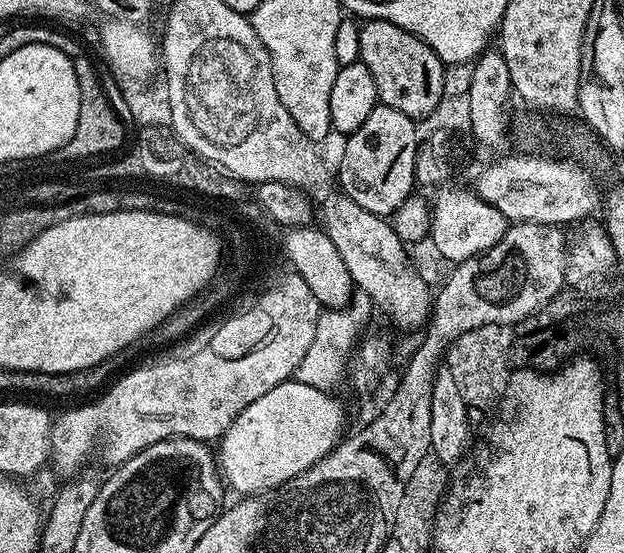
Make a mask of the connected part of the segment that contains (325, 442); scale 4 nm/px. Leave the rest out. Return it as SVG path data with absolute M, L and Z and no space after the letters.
M295 379L272 387L272 391L268 391L268 395L260 395L256 403L248 403L248 407L240 411L238 418L217 442L216 460L225 484L242 493L238 495L264 493L283 485L326 457L326 449L330 449L330 445L334 445L334 437L338 437L338 425L342 425L342 412L330 391L317 389Z

